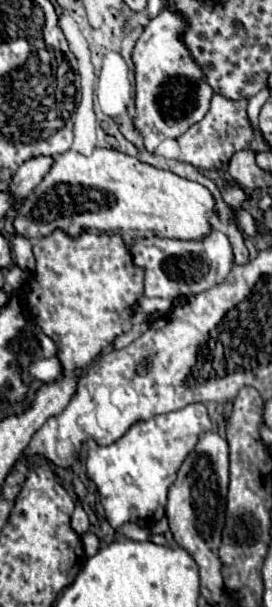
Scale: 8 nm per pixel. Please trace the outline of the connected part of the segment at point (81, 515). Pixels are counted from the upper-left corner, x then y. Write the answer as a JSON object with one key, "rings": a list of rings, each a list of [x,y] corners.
{"rings":[[[81,506],[75,508],[73,516],[71,516],[71,528],[79,534],[79,536],[85,536],[87,530],[89,530],[89,518],[85,514],[85,510]]]}

